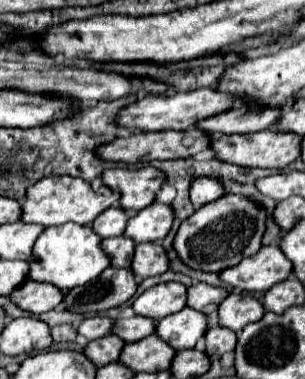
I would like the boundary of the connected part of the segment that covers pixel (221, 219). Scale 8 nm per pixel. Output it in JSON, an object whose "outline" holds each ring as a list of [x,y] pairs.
{"outline":[[[227,194],[217,198],[215,202],[201,206],[187,220],[183,220],[175,234],[173,248],[179,260],[183,260],[183,264],[187,264],[189,268],[219,272],[223,270],[223,266],[235,266],[235,262],[241,262],[261,248],[265,220],[267,214],[257,204],[243,196]]]}

